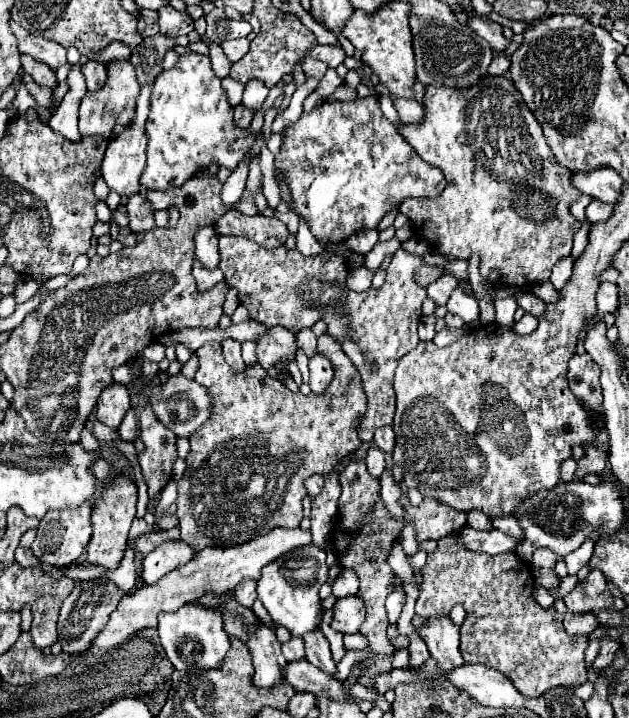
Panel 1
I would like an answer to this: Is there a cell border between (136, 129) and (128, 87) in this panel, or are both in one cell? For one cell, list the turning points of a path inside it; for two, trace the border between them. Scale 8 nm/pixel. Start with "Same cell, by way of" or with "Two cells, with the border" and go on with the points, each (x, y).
Two cells, with the border (109, 143), (115, 137), (118, 137), (126, 129), (126, 126), (133, 122), (136, 113), (137, 97), (139, 97), (141, 92), (141, 86)

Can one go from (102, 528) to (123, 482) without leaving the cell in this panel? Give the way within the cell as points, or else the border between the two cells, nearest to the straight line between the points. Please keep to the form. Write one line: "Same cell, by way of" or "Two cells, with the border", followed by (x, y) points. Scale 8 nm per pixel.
Same cell, by way of (105, 517)

